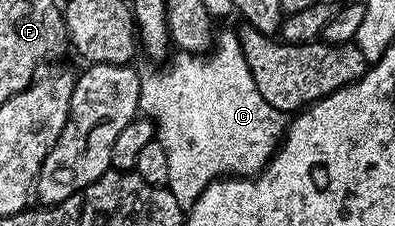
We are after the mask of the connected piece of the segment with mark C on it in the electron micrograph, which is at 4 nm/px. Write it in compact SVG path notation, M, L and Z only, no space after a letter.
M232 28L222 33L220 30L204 55L180 51L174 54L173 62L166 69L142 76L139 113L155 123L156 140L161 142L163 151L167 151L167 188L182 207L188 207L197 202L212 181L222 177L252 178L266 168L279 148L287 117L259 95L255 79L251 79L251 67L247 67L247 59L243 59L243 47Z

